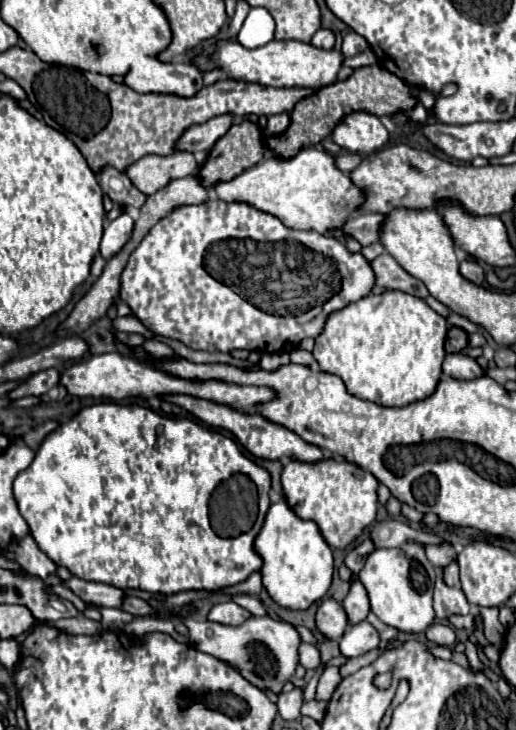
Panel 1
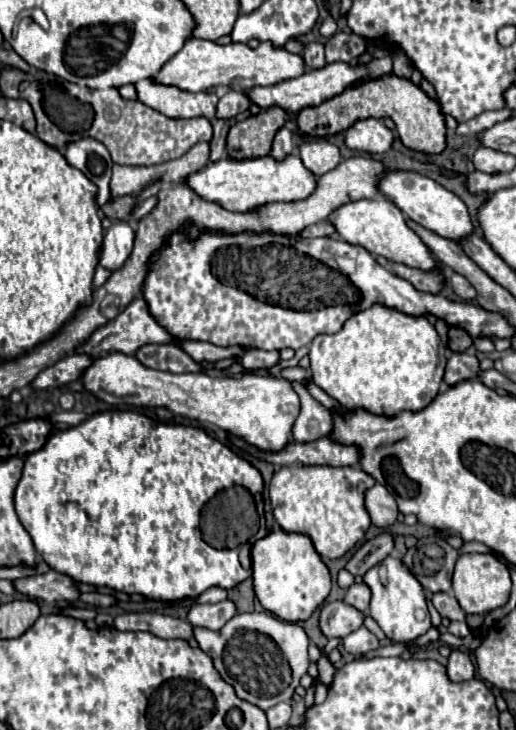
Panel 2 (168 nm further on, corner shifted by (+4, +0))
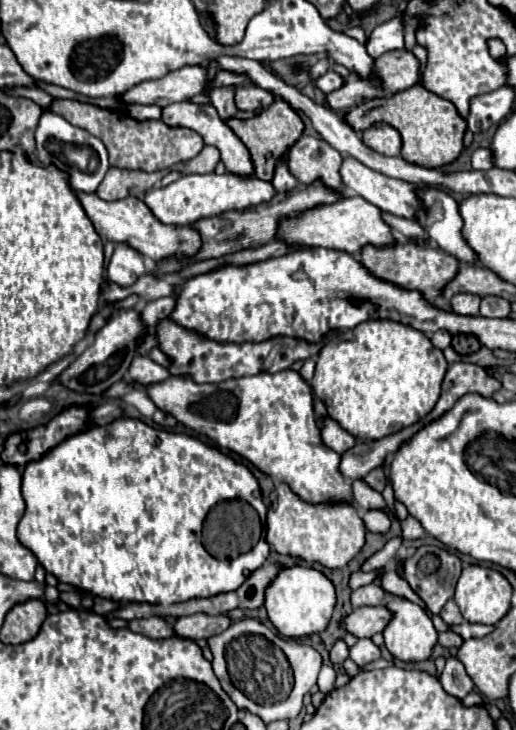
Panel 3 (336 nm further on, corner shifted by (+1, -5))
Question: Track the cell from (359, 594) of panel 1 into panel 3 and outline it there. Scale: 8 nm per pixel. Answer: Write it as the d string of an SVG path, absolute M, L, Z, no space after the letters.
M368 584L368 586L362 586L362 588L352 592L352 606L354 608L380 606L382 600L384 600L384 590L376 584Z

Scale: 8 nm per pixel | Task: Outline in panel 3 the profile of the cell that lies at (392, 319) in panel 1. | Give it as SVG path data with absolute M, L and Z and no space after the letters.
M368 320L360 322L352 330L340 330L320 348L312 390L314 396L326 404L328 414L354 438L378 440L418 424L432 412L440 396L440 384L444 380L446 368L448 362L442 350L436 350L426 334L394 320Z

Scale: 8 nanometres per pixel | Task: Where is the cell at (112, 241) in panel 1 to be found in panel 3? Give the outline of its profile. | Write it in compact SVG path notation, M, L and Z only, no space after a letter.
M118 242L110 256L106 272L108 280L120 286L130 286L146 272L142 254L138 254L138 250L134 250L132 246L126 246L126 242Z

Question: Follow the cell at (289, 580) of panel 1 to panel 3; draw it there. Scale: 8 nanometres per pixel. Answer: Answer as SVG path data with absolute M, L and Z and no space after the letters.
M284 566L266 586L264 606L268 610L268 618L286 638L304 638L324 630L330 622L334 604L336 604L334 584L320 570L308 566L290 566L290 568Z

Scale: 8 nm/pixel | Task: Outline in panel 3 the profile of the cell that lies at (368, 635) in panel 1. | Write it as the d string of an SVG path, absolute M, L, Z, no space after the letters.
M360 638L360 640L350 648L350 658L352 658L358 666L364 666L364 664L380 658L380 648L378 648L370 638Z

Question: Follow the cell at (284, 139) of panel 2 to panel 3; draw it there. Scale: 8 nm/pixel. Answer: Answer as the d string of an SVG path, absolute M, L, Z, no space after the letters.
M282 154L282 162L276 166L274 178L272 178L272 186L276 188L276 192L284 192L284 190L292 190L296 186L296 178L294 174L290 174L290 168L286 166L286 154Z

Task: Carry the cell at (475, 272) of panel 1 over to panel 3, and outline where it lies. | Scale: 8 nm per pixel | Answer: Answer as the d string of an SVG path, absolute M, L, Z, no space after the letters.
M454 294L450 304L452 304L452 310L456 314L476 316L478 314L478 306L480 306L480 298L476 294Z

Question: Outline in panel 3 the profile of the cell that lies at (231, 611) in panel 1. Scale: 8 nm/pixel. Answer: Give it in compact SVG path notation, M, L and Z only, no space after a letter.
M192 614L192 616L182 616L174 624L174 632L182 638L190 640L200 640L200 638L210 638L214 634L224 632L230 626L230 618L226 614L210 616L210 614Z

